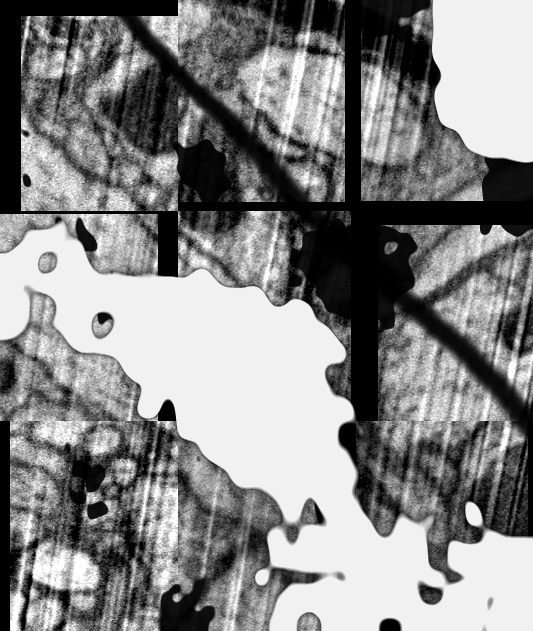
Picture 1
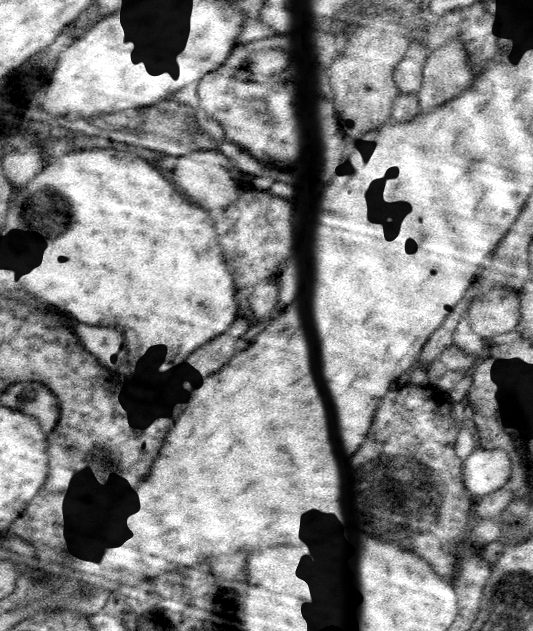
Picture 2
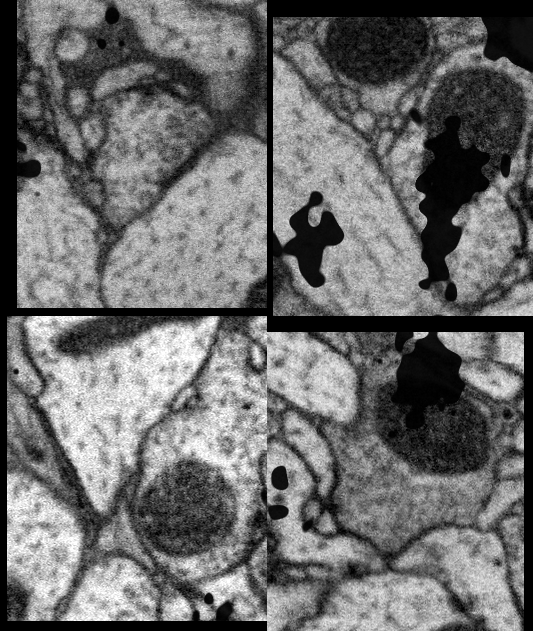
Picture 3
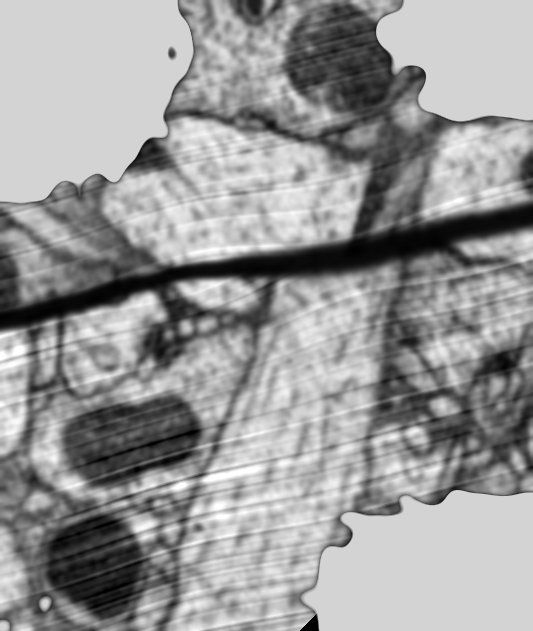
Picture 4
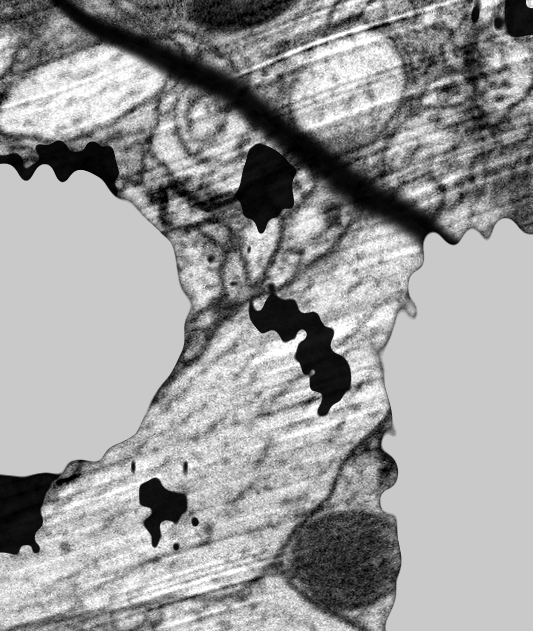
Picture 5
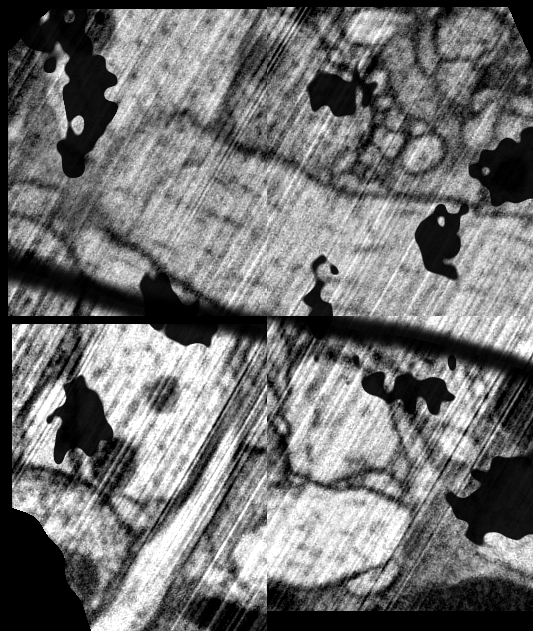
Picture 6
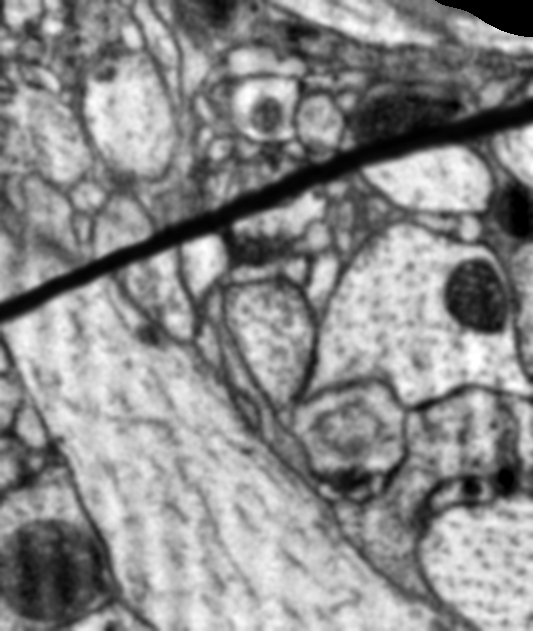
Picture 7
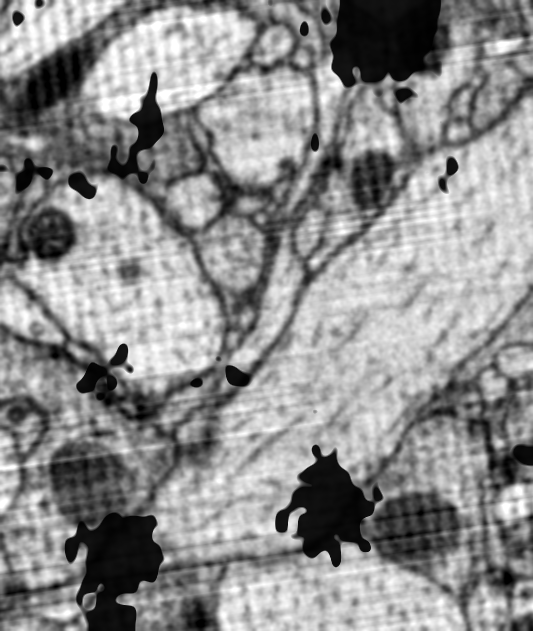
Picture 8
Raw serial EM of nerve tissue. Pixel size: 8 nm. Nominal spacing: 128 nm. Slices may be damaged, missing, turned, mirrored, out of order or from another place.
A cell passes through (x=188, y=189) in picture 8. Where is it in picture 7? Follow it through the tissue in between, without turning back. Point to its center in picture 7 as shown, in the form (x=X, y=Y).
(x=324, y=276)

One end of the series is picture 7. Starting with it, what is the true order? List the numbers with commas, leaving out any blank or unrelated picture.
7, 5, 2, 8, 6, 1, 4, 3

